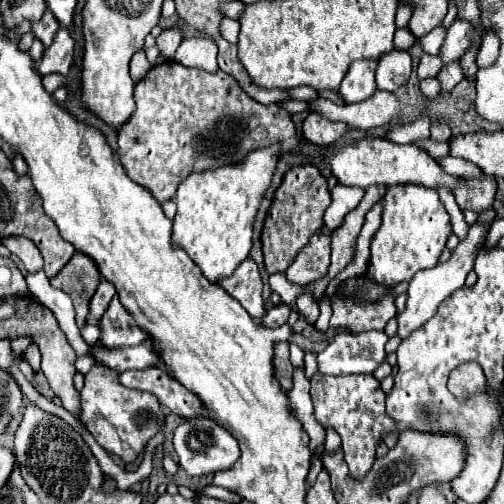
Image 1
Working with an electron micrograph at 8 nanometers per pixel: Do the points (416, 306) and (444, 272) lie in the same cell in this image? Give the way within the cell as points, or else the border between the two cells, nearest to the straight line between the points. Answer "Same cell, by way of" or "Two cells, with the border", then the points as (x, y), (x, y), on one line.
Same cell, by way of (420, 293)

